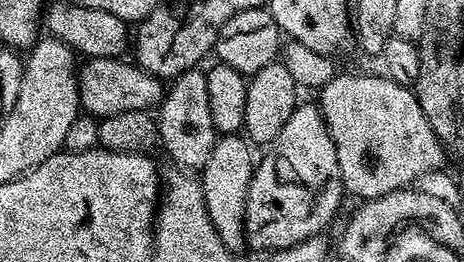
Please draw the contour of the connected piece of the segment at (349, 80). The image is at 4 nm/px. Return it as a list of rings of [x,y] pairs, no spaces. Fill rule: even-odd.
[[[341,71],[331,79],[331,83],[319,90],[319,108],[335,143],[341,184],[346,194],[354,193],[355,196],[361,197],[357,199],[394,193],[396,189],[412,186],[417,178],[425,173],[436,173],[446,168],[447,150],[436,137],[431,123],[427,121],[427,116],[414,96],[414,90],[408,85],[395,83],[388,75],[380,76],[368,77],[365,73]]]

